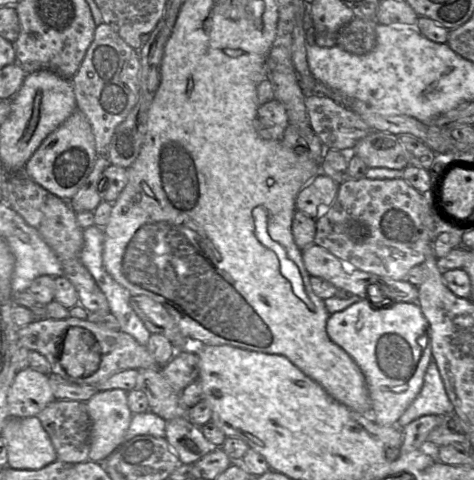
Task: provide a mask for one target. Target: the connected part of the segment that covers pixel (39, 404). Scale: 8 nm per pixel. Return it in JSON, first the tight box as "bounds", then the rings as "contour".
{"bounds":[7,367,54,418],"contour":[[[31,367],[16,373],[7,395],[11,418],[36,416],[54,400],[48,375]]]}

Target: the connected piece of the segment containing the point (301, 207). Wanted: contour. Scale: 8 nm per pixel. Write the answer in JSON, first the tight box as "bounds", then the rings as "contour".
{"bounds":[296,172,339,219],"contour":[[[319,172],[298,193],[296,209],[316,219],[336,199],[339,184]]]}

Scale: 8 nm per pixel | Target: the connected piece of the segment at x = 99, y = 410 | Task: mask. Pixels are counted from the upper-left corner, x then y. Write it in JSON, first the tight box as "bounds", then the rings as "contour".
{"bounds":[87,389,132,463],"contour":[[[123,389],[97,391],[87,401],[90,418],[89,459],[101,463],[124,441],[132,412]]]}

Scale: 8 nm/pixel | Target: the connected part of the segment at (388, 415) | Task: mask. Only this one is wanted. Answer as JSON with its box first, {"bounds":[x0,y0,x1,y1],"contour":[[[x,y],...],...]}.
{"bounds":[326,299,432,425],"contour":[[[366,299],[329,315],[326,331],[361,369],[371,400],[371,418],[375,423],[396,425],[410,404],[420,393],[425,373],[432,361],[428,322],[418,303],[392,302],[383,308],[373,308]]]}

